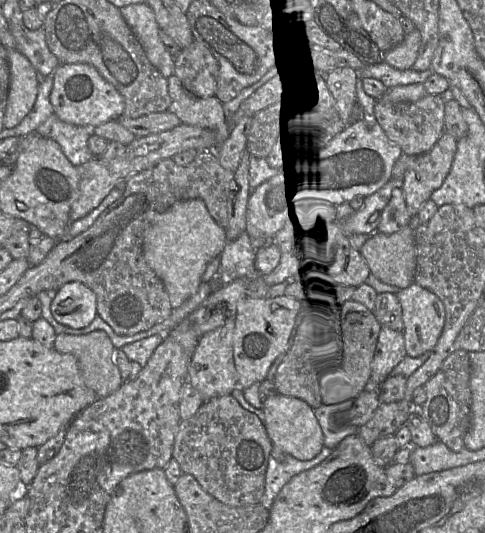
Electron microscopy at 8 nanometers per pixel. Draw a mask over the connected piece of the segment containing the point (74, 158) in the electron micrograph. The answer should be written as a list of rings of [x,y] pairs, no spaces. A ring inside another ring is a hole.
[[[53,113],[35,132],[56,141],[66,158],[75,167],[95,157],[88,148],[88,139],[93,134],[89,127],[65,123]]]

